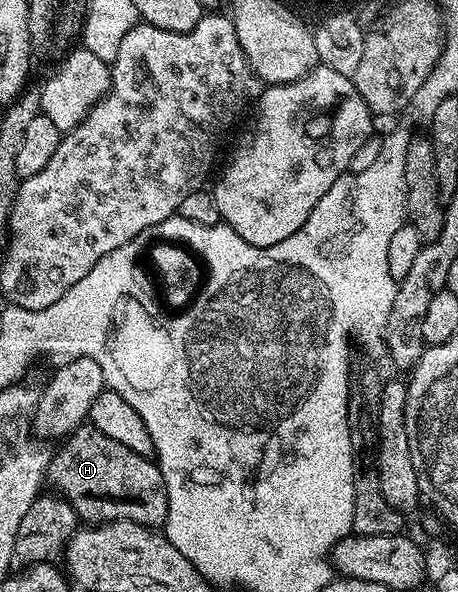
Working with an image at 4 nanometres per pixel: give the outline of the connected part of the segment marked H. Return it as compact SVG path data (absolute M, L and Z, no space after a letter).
M90 425L77 427L64 444L60 452L53 454L46 479L67 499L76 511L77 520L99 525L125 519L149 529L163 528L168 516L168 498L164 478L155 462L136 455L126 445L118 445L118 441L110 441L110 437Z

